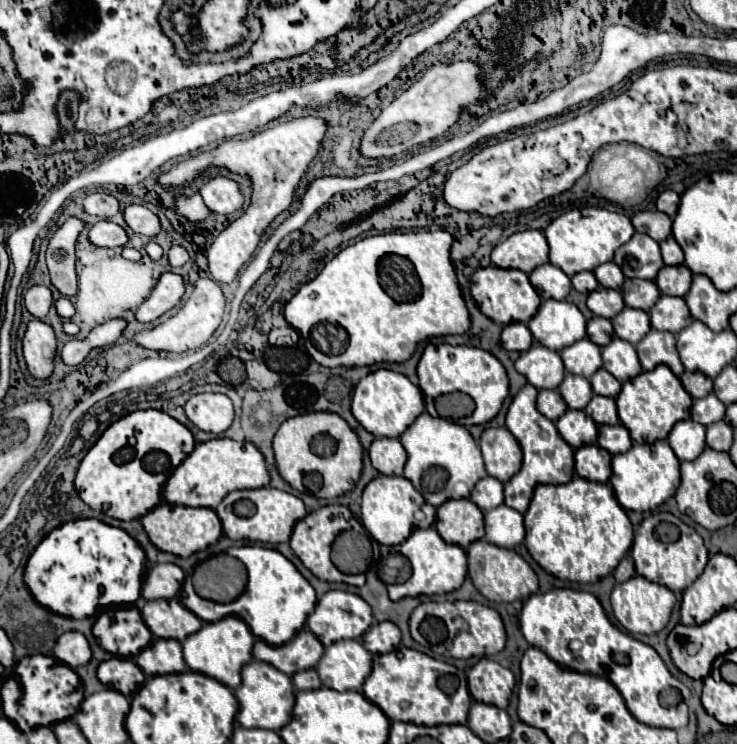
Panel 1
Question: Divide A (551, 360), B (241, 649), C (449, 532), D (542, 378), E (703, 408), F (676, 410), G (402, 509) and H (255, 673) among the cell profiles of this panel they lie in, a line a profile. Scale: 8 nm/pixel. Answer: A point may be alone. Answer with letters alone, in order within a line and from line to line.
A D
B
C
E
F
G
H

